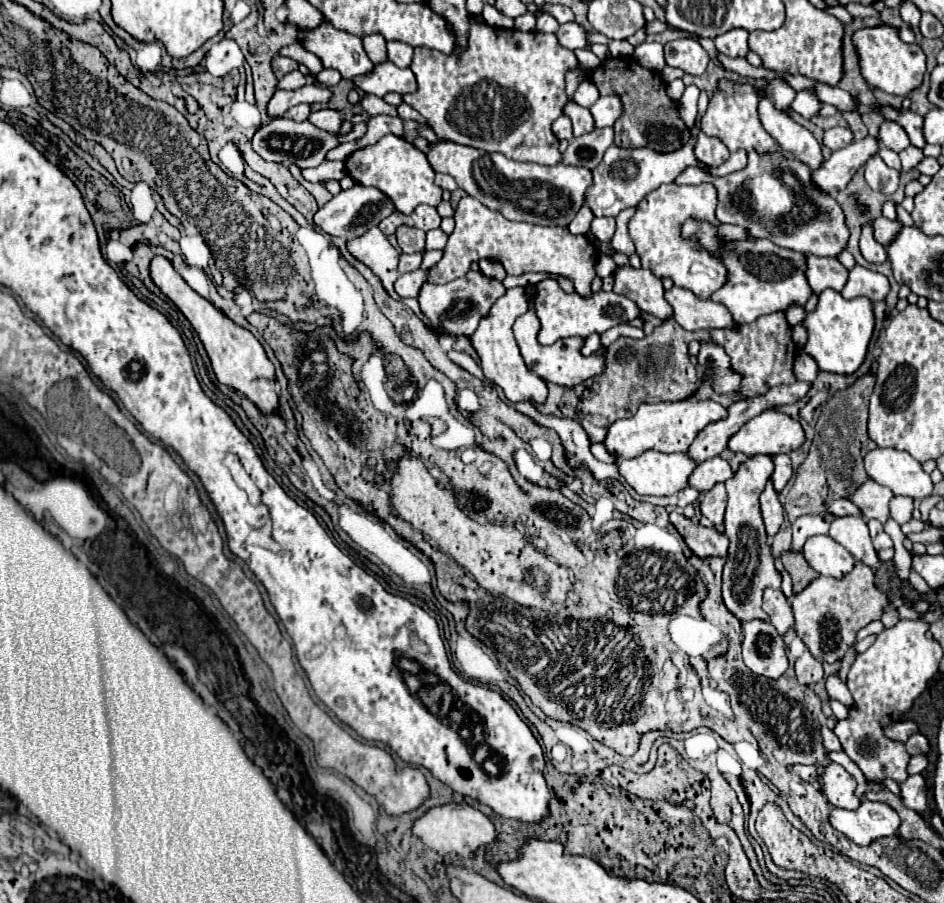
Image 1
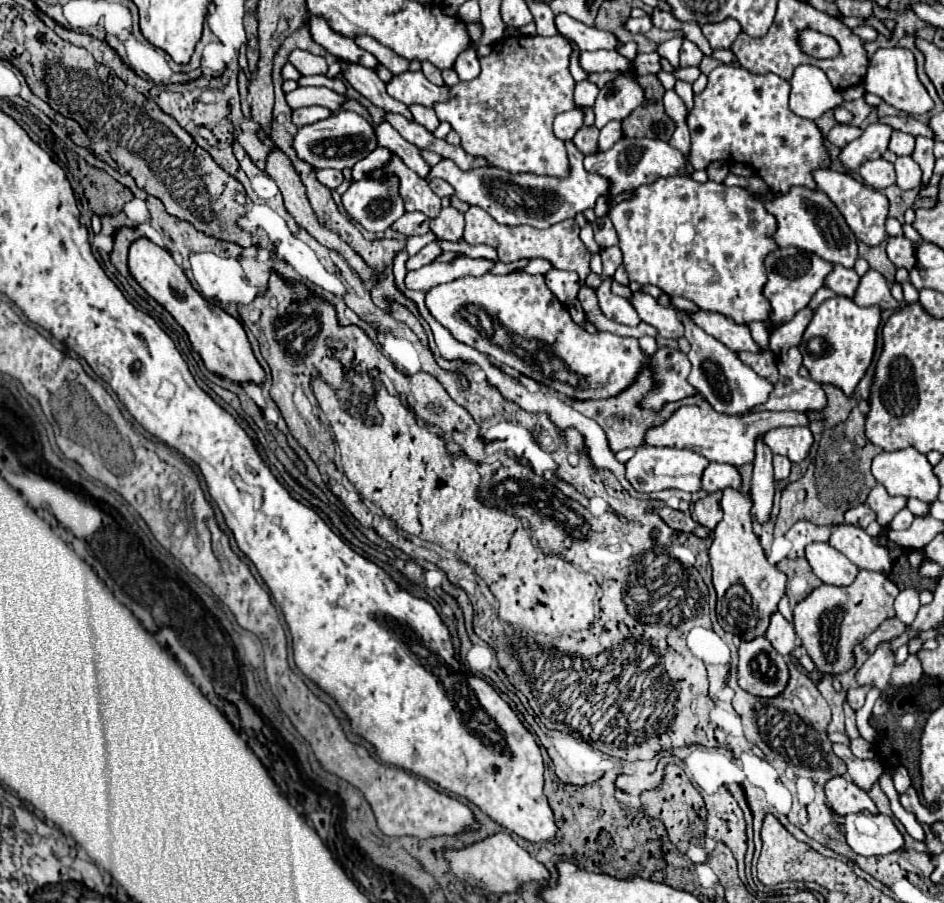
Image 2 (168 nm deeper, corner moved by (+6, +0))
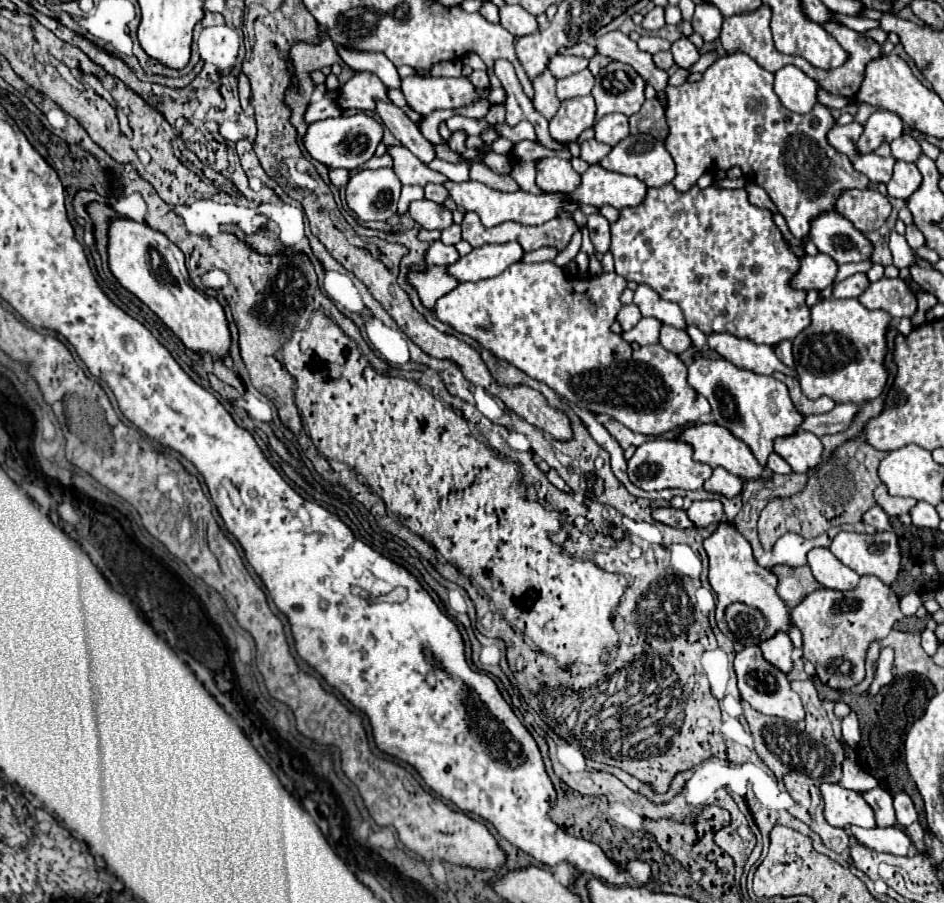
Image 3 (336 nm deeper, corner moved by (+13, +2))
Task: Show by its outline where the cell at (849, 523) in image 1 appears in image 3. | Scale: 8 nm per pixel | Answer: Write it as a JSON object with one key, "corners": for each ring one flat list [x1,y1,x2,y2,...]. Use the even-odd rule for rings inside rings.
{"corners":[[841,531,841,533,837,533,837,537,833,539,829,549,841,563,851,567,855,573,859,573,859,575,877,575,887,585,891,585,895,581,897,573,899,573,901,553,899,553,897,535,893,531,879,531,875,535,865,535,865,533,855,533,855,531]]}

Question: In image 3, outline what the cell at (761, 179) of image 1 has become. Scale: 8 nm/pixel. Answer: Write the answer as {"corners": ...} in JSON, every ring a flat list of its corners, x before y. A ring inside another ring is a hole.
{"corners":[[825,211,811,219,807,237,815,243,819,253,833,257,839,265,861,263,871,255,871,243,867,237,835,211]]}

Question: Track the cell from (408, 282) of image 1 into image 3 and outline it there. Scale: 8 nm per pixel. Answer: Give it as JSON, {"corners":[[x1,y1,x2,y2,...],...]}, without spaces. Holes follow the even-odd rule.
{"corners":[[501,243,475,247,469,255,447,265,447,273,457,281,483,281,499,275,507,265,519,261,523,255,521,245]]}

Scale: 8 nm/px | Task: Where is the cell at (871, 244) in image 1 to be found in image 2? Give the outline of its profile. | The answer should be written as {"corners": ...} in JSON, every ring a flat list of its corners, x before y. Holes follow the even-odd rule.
{"corners":[[818,169,814,171,814,181,818,185,818,189,822,193,826,193,830,197,830,201,838,207,838,211,844,215,848,227,854,231,854,235,868,243,868,245,880,245,882,241,886,241,886,219,888,219,888,197,882,195,876,189,866,187,864,183,852,179,850,175,842,175,838,171,832,169]]}

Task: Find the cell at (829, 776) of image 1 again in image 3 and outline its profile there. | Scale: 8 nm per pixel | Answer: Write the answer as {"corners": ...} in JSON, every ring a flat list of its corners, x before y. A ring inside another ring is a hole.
{"corners":[[823,783,821,793,825,799,825,819,833,827,875,827,873,809,863,801,863,797,839,783]]}

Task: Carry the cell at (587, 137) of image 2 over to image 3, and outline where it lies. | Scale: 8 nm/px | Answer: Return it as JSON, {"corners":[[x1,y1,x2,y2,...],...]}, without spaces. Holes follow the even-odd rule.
{"corners":[[589,139,589,141,581,143,581,159,585,159,589,165,599,163,609,151,611,151,609,145,603,145,603,143,595,141,595,139]]}

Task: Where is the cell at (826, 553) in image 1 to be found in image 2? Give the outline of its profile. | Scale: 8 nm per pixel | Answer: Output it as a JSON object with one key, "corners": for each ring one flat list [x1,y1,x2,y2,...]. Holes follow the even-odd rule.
{"corners":[[810,543,806,547,806,559,816,577,828,585,846,587,858,575,858,567,828,543]]}

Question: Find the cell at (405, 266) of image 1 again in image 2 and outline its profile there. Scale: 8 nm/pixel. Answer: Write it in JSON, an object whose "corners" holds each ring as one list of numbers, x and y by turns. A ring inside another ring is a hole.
{"corners":[[432,241,432,243,428,243,424,249,420,249,414,257,410,257,408,263,406,263,406,267,408,267,408,269,420,269,420,267,432,263,432,261,434,261,436,257,440,257,440,255,442,255,442,247,438,245,438,241]]}

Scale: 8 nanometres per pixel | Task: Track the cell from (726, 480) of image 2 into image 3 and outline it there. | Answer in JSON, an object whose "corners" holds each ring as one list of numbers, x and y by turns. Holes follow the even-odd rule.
{"corners":[[715,467,713,475,705,481,703,489,711,491,711,493,721,493,725,497,735,497,741,491,741,485,743,483,741,483,741,479,737,475,729,473,723,467]]}

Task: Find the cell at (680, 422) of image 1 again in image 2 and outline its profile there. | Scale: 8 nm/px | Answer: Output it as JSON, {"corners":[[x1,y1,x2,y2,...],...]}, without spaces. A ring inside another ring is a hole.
{"corners":[[690,405,690,407,680,407,664,425,652,427,646,433,646,445,690,449,706,457,708,461,740,467,754,461,754,443,758,435,788,425,810,425,810,419,806,413,796,413,796,411,760,411,746,417,730,417,714,411,712,407]]}

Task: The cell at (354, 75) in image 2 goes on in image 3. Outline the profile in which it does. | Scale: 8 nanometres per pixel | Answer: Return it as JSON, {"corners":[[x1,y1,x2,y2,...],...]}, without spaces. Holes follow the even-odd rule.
{"corners":[[377,99,375,113,381,117,385,127,391,129,391,133,401,141,401,145,415,153,423,163,429,163,435,157,435,153,431,153,431,143,419,133,417,125,407,117,407,113,401,107]]}

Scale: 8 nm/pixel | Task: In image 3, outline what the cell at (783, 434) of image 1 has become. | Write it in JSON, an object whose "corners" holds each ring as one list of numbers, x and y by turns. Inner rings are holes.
{"corners":[[797,431,793,435,777,437,773,441,773,449,797,473,805,473,807,469,815,467,821,461,821,453,823,453,823,445,819,437,807,431,801,431,801,433]]}

